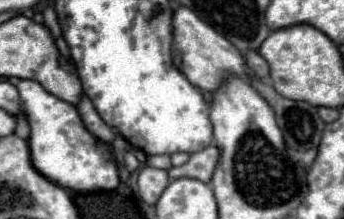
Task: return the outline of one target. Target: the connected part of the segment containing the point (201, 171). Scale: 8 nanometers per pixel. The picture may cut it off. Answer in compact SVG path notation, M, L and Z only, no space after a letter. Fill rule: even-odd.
M209 145L203 151L193 153L185 165L169 169L169 179L193 177L193 179L199 179L203 183L209 183L217 161L219 161L219 149L215 145Z

